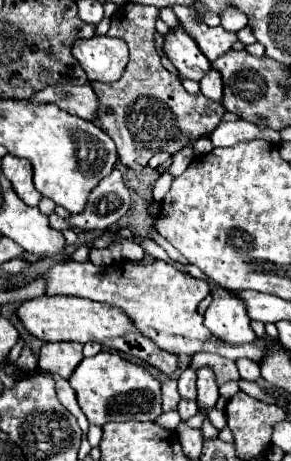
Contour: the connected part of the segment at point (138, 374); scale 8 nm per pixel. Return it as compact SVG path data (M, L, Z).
M102 351L94 357L86 357L72 373L70 385L78 395L78 405L86 419L100 427L108 421L156 421L156 417L162 415L160 381L144 367L134 365L116 353Z

